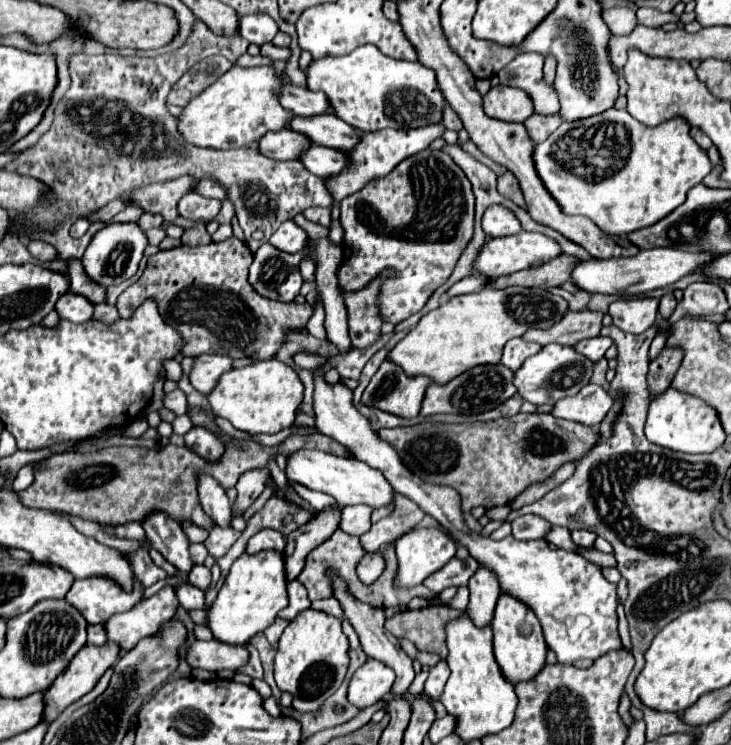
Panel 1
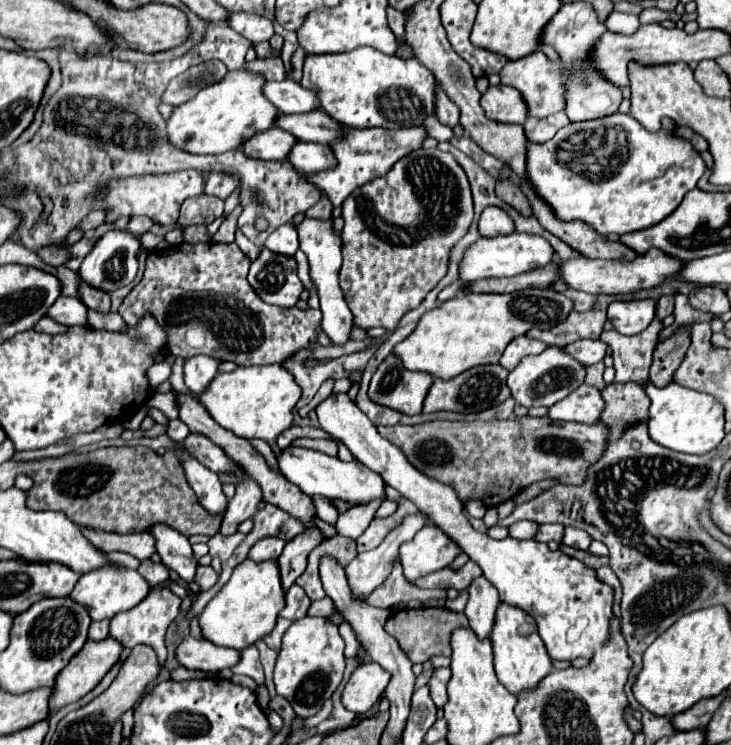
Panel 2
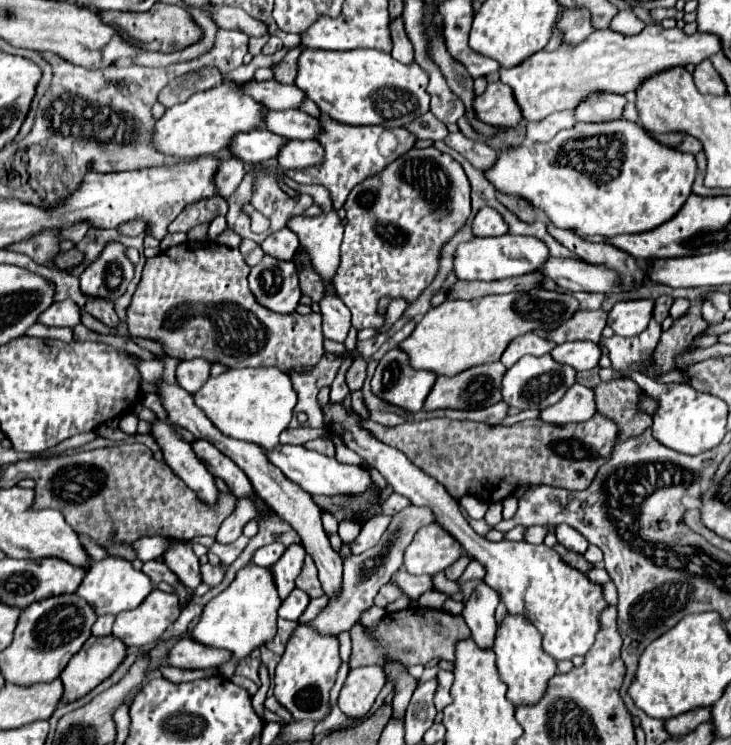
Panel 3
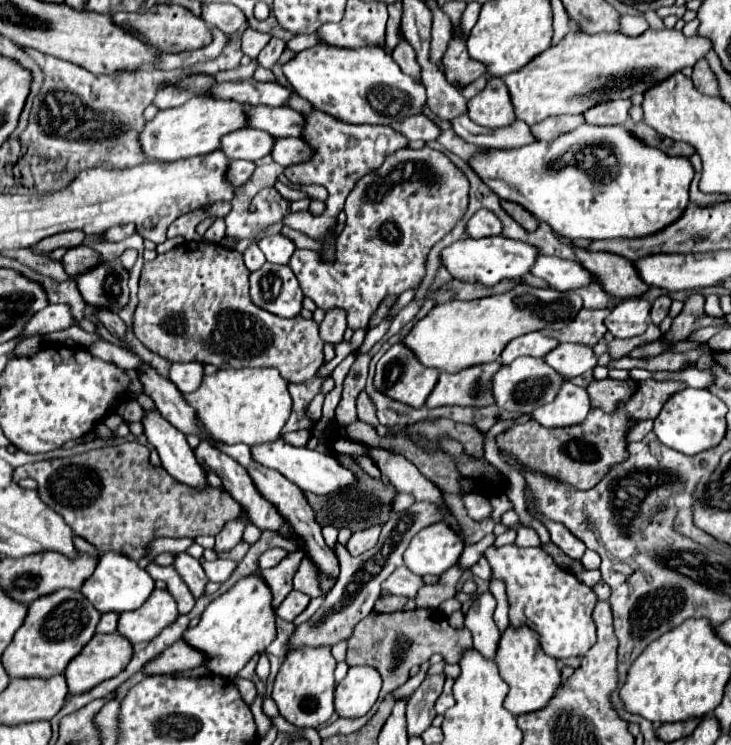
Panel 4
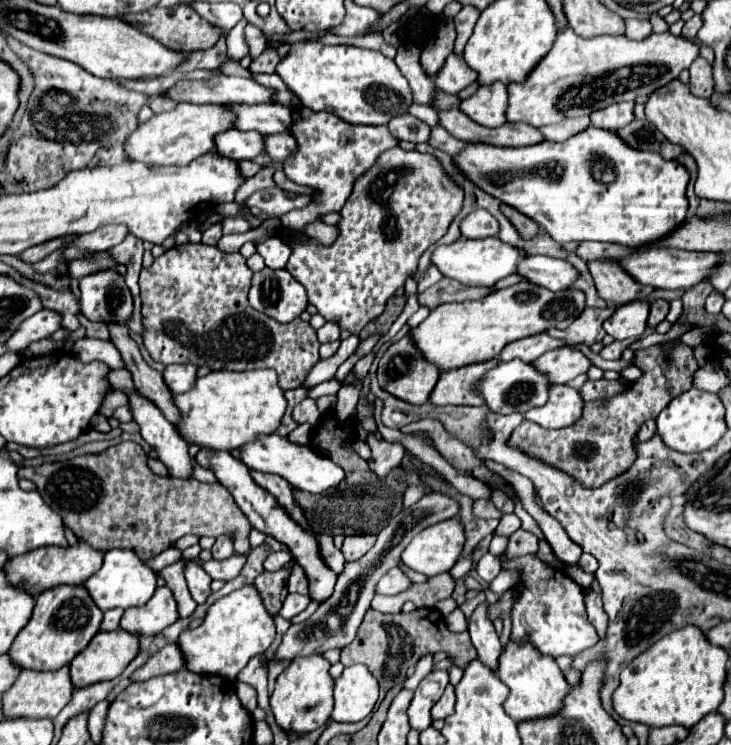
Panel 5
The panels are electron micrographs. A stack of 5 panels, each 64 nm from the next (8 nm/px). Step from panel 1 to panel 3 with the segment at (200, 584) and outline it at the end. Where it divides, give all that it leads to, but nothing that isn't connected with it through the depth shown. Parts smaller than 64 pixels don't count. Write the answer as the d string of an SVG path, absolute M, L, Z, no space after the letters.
M202 564L202 580L208 586L218 586L224 580L226 566L212 566L212 564Z

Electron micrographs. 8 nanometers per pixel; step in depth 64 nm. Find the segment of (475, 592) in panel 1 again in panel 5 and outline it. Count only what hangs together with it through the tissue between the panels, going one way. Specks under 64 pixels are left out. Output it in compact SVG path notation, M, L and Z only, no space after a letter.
M486 602L476 608L476 612L472 614L472 620L468 624L468 634L478 652L478 660L496 672L498 658L502 654L502 644L498 640L494 624L486 618L486 608L488 608Z

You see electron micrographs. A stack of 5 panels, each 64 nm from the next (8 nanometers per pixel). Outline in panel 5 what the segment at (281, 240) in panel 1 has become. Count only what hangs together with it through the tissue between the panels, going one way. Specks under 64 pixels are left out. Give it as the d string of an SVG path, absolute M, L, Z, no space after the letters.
M272 236L272 238L264 240L258 246L258 254L264 258L264 262L266 262L268 268L278 270L278 268L284 268L286 266L292 250L278 236Z

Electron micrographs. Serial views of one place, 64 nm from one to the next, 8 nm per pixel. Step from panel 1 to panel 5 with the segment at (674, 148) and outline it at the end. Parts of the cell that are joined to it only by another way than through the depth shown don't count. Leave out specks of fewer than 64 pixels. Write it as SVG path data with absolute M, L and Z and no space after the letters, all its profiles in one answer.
M594 126L564 142L544 140L538 146L524 148L498 148L482 142L468 142L458 154L452 156L452 160L474 186L532 218L558 244L596 240L638 248L666 238L670 230L674 232L680 224L684 224L688 212L686 186L690 174L682 164L676 160L658 158L658 154L630 150L614 138L614 132Z

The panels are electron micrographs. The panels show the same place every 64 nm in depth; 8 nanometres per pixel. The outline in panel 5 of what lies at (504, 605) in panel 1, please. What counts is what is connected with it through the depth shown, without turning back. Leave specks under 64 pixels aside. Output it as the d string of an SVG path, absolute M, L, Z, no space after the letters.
M508 642L506 650L500 656L498 678L510 688L510 696L504 702L504 710L506 714L510 714L510 718L514 718L514 722L550 718L554 714L560 714L564 698L570 692L570 686L554 658L538 654L534 646L514 646L514 642Z

